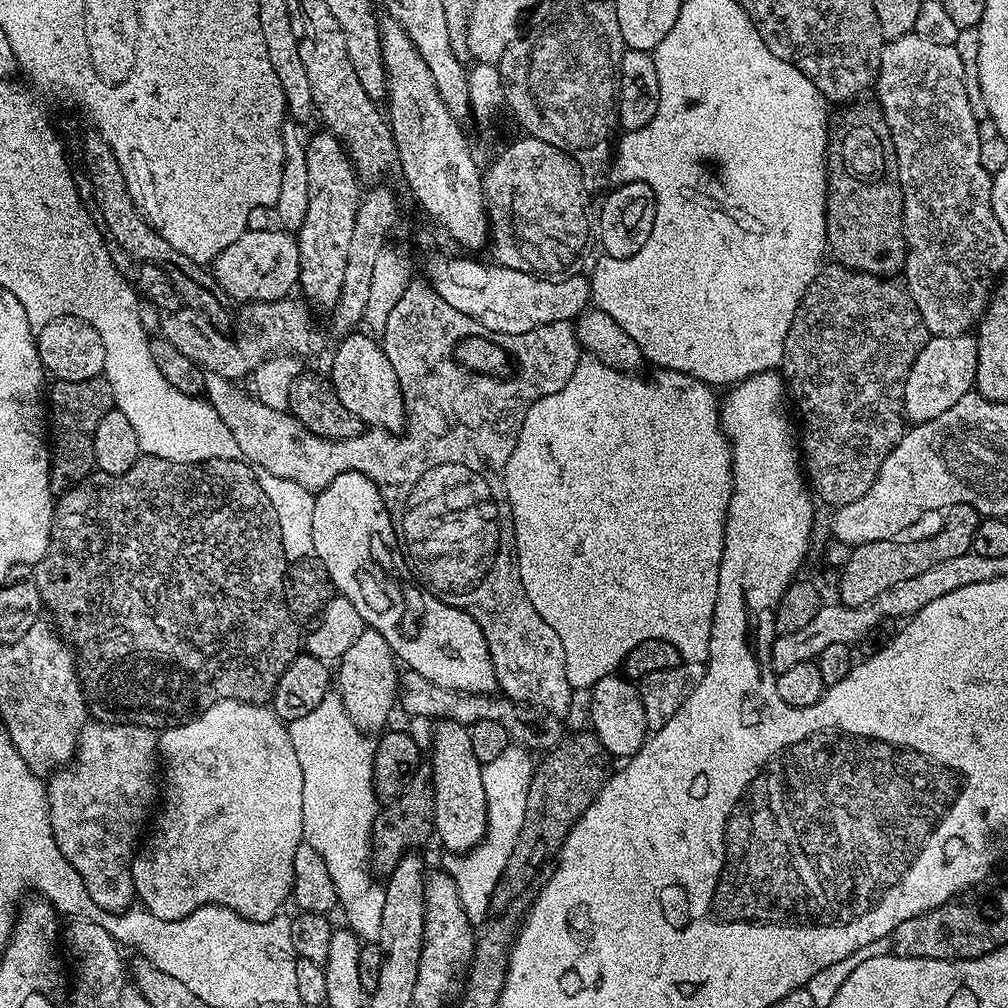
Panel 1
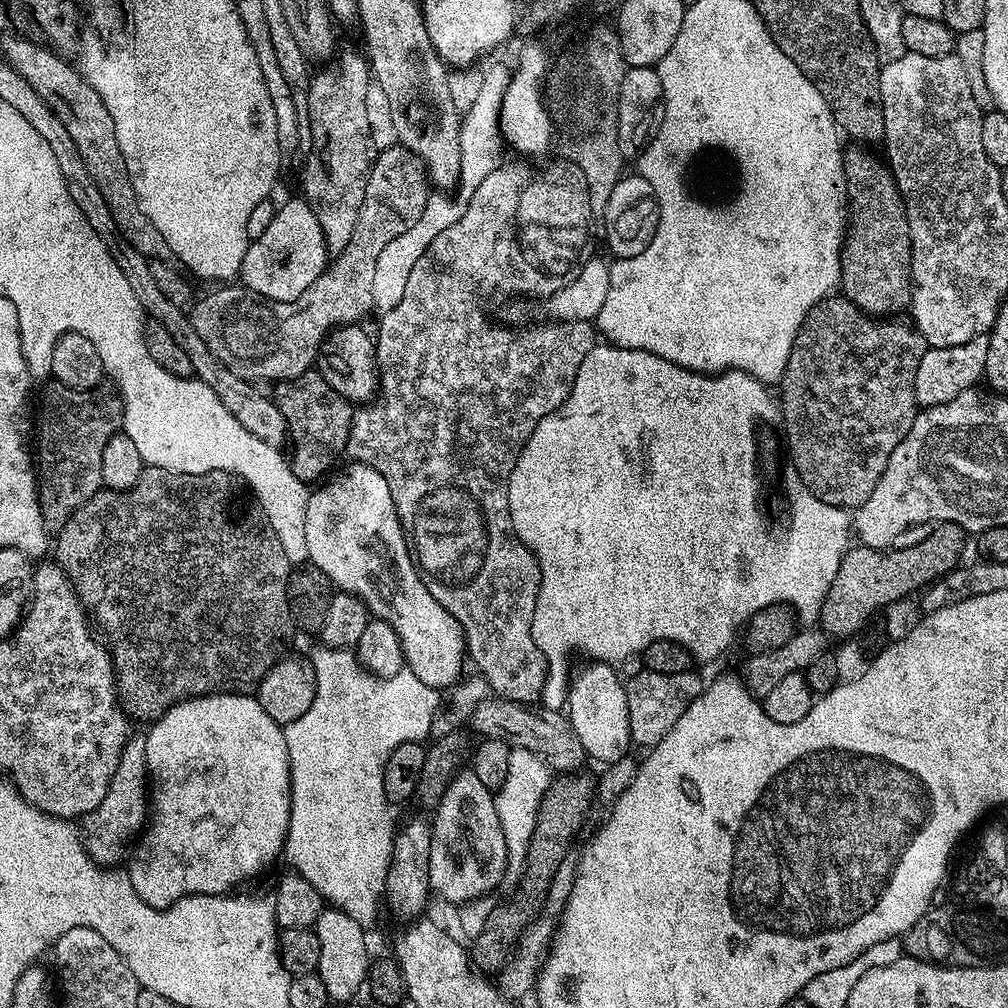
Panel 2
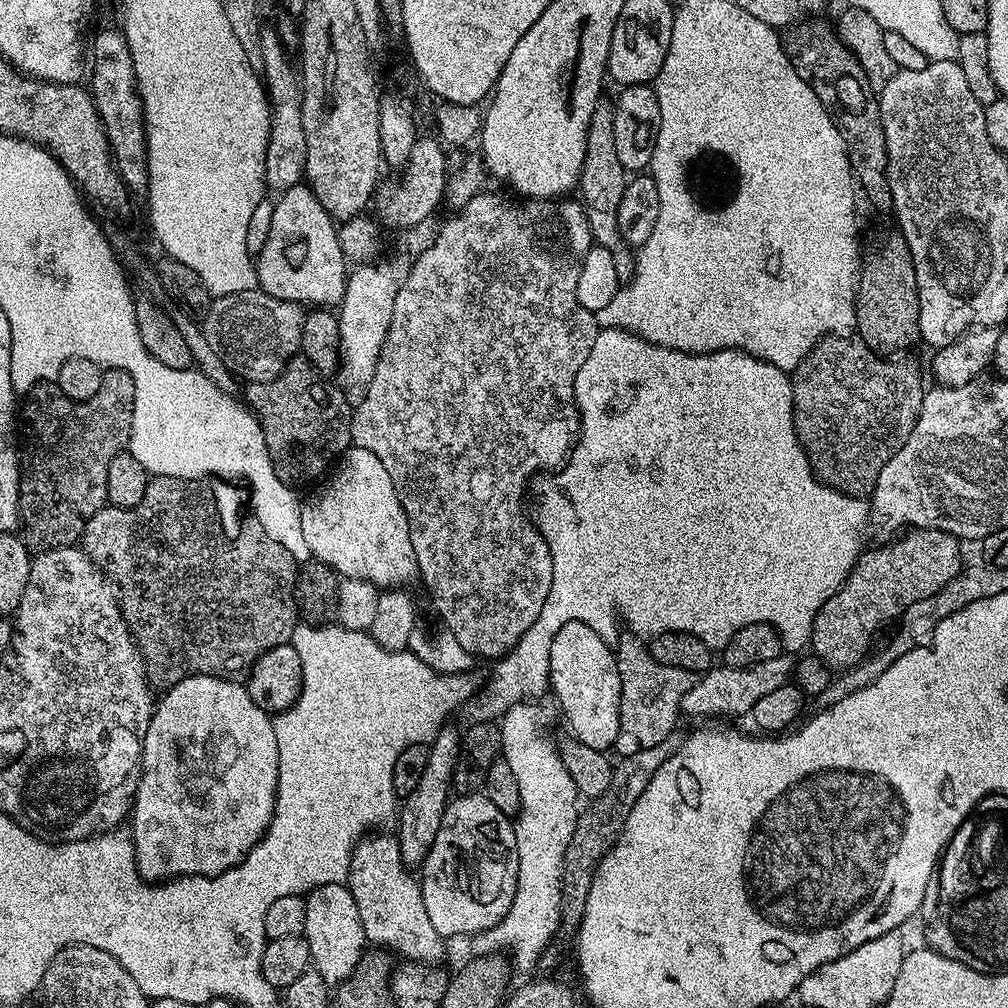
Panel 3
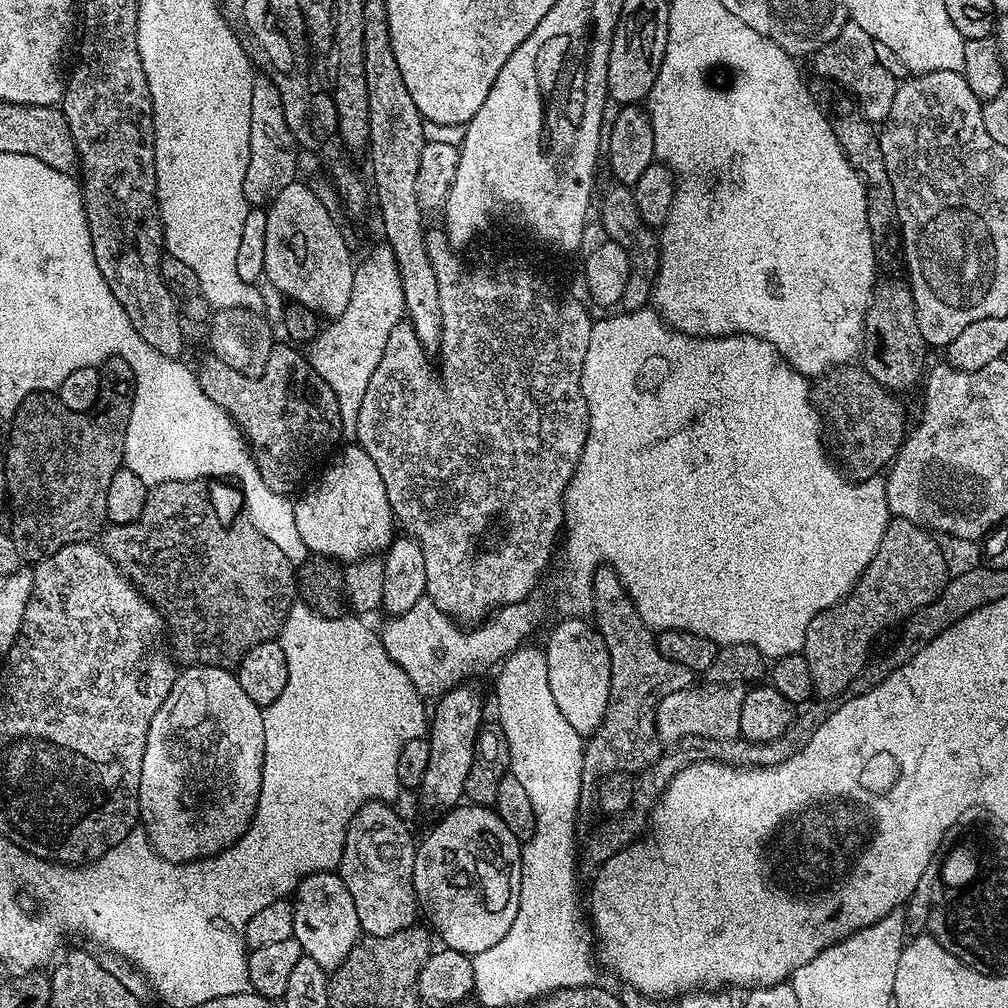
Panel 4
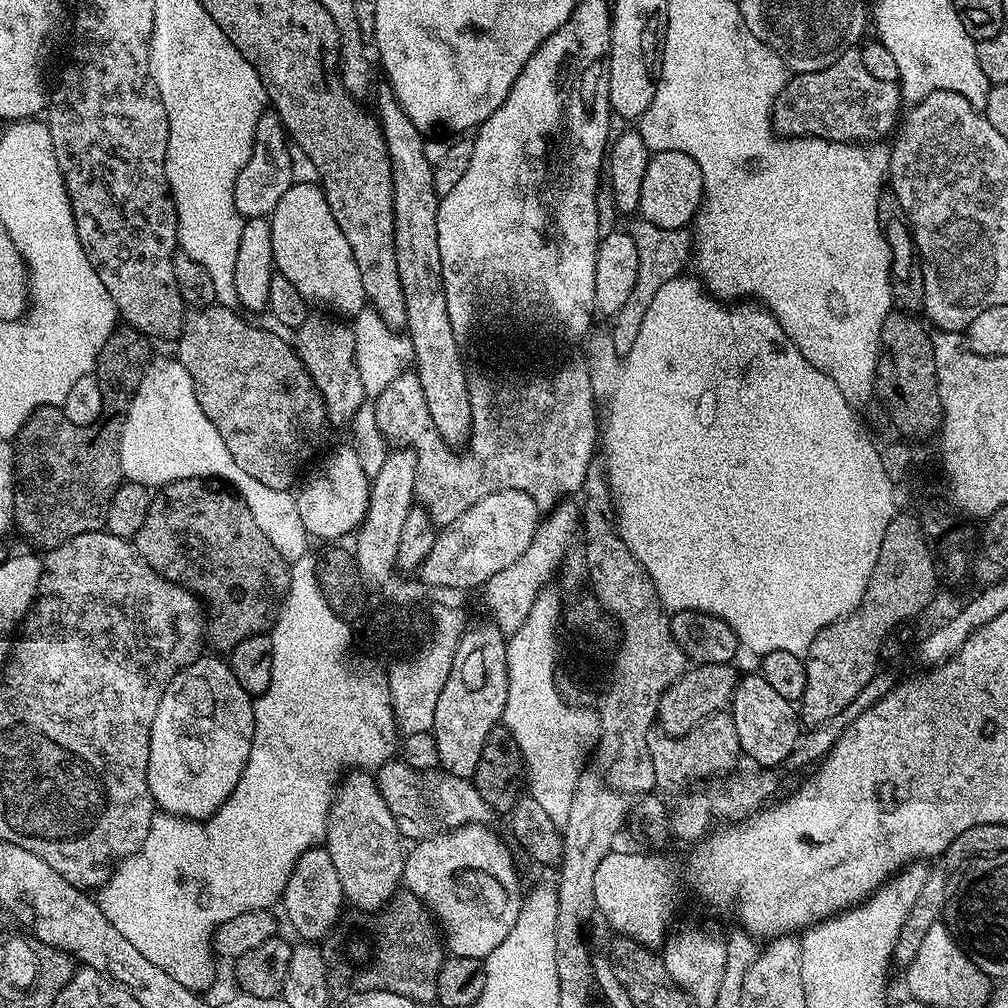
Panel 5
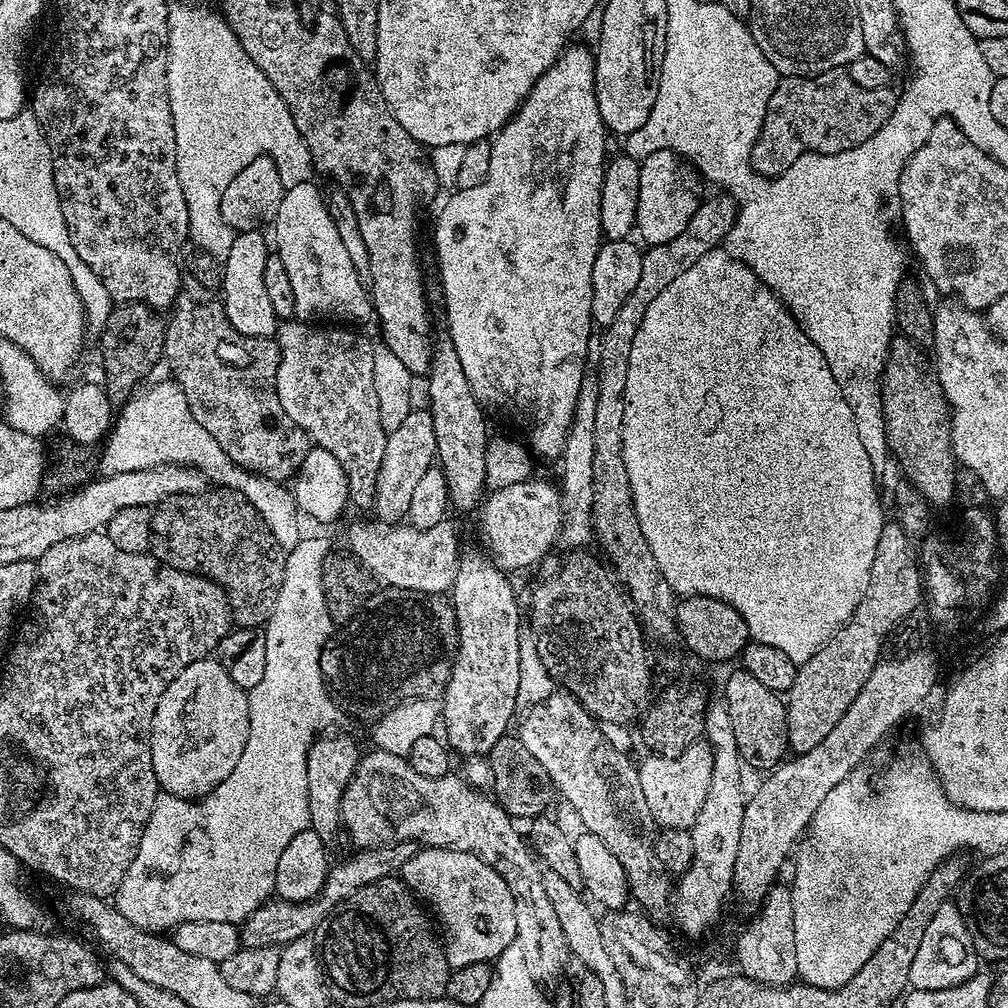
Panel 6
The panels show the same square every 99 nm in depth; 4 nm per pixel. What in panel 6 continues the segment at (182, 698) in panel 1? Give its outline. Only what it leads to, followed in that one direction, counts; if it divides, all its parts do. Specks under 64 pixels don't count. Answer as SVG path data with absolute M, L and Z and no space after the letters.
M208 491L174 494L155 505L151 551L163 564L205 576L224 589L235 627L263 629L274 614L278 590L282 590L280 556L255 513L240 499L240 492Z

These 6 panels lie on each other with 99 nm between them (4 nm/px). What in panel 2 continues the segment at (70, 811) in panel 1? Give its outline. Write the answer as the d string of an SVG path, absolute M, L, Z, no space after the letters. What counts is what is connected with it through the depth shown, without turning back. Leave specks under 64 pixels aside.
M132 738L122 750L106 798L102 798L102 802L94 811L83 817L82 839L84 849L90 854L90 858L101 866L119 865L121 863L119 860L123 861L129 851L128 839L132 835L133 839L141 831L142 825L147 821L149 811L150 781L148 763L144 753L144 741L140 738L137 740Z

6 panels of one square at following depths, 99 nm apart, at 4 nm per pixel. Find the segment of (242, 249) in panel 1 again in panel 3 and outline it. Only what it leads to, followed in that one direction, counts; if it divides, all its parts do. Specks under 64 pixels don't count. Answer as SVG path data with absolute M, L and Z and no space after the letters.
M304 182L279 193L275 206L269 237L266 238L266 244L262 246L262 250L254 260L259 287L274 298L292 300L301 306L339 305L344 296L344 288L347 286L350 268L344 259L342 246L339 244L338 228L332 216Z

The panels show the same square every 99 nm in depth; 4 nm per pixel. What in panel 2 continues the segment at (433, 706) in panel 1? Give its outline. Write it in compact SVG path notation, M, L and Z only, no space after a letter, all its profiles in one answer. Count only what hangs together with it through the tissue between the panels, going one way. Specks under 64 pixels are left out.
M492 696L475 706L468 722L471 729L473 726L476 731L482 732L480 734L483 737L511 740L557 767L571 767L573 764L579 764L582 752L580 752L580 744L576 740L573 724L569 722L563 711L558 712L542 705Z

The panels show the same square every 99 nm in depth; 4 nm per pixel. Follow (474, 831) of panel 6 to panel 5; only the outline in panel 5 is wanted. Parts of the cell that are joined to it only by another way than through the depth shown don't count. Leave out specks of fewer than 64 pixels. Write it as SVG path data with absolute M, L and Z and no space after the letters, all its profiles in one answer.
M393 758L378 769L374 779L386 806L390 810L390 814L394 814L394 822L398 826L401 837L408 842L419 842L431 836L436 836L440 832L449 832L467 824L487 825L488 819L493 819L494 816L491 806L485 802L482 794L478 794L475 784L471 780L463 780L443 770L431 772L414 770L403 760Z

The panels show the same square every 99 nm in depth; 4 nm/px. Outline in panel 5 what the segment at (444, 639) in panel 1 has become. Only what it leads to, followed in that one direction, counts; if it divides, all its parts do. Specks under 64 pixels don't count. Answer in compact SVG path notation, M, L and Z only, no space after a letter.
M351 443L340 444L333 452L323 453L324 461L303 477L299 485L300 492L295 493L298 515L302 517L302 526L306 526L309 537L316 536L320 542L336 542L339 536L351 537L364 521L368 509L368 490L370 479L362 470L359 456Z

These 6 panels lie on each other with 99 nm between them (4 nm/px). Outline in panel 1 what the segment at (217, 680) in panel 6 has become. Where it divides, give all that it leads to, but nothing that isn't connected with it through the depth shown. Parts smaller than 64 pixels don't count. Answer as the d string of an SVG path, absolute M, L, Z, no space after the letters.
M220 700L214 706L197 712L195 716L163 729L158 736L158 756L162 761L162 803L155 813L154 823L151 825L152 833L150 828L146 839L132 857L136 900L145 912L163 920L182 920L207 904L220 904L224 908L234 910L239 916L245 916L247 920L271 920L283 909L280 907L284 903L289 903L292 894L294 854L304 840L302 766L298 766L298 754L294 754L294 746L288 737L285 721L276 717L276 713L268 706L247 704L241 700Z

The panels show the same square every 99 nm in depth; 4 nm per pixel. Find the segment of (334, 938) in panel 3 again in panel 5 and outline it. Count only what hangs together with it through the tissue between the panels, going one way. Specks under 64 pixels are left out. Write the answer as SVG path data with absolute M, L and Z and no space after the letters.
M317 846L300 855L284 887L283 904L284 912L301 941L320 942L332 931L345 911L346 901L342 882L338 882L338 870L334 870L334 861L327 847Z

